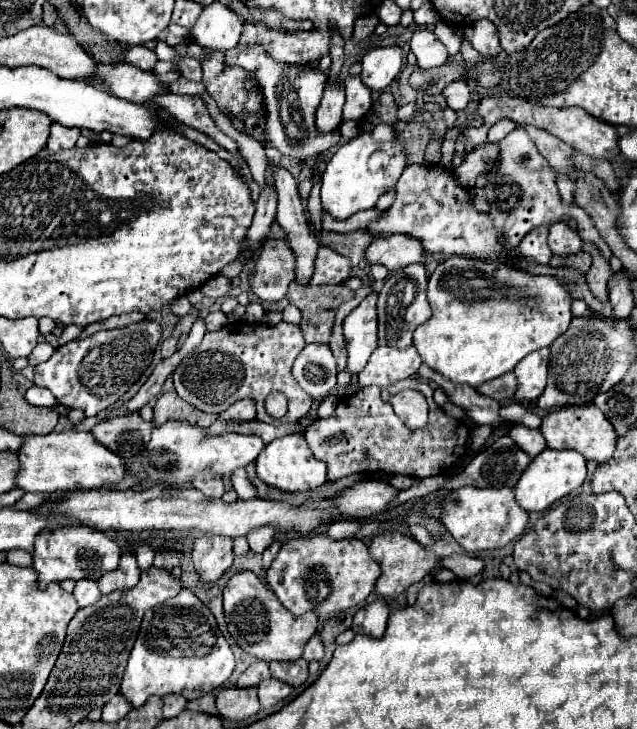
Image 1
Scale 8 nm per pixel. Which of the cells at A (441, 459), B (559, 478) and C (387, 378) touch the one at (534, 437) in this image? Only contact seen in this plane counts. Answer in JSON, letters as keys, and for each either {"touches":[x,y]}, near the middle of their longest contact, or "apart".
{"A":"apart","B":{"touches":[539,452]},"C":"apart"}

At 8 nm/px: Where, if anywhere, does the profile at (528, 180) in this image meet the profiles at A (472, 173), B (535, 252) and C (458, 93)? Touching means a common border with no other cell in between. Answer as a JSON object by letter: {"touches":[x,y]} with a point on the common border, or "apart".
{"A":{"touches":[496,161]},"B":{"touches":[529,232]},"C":"apart"}

